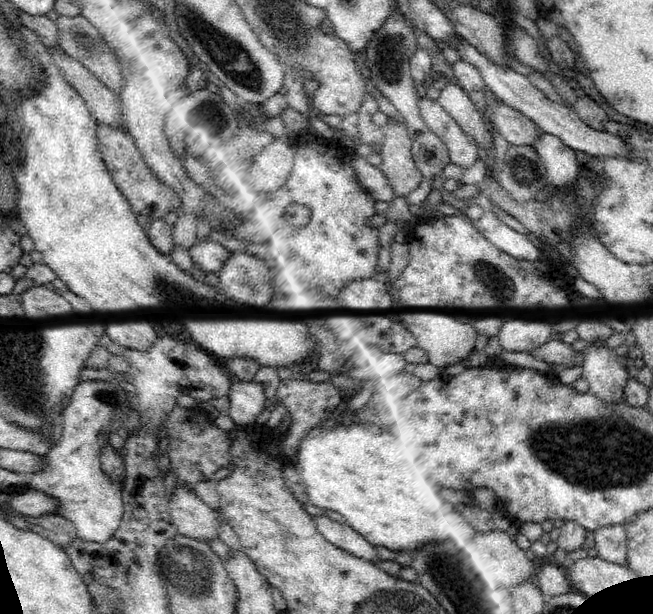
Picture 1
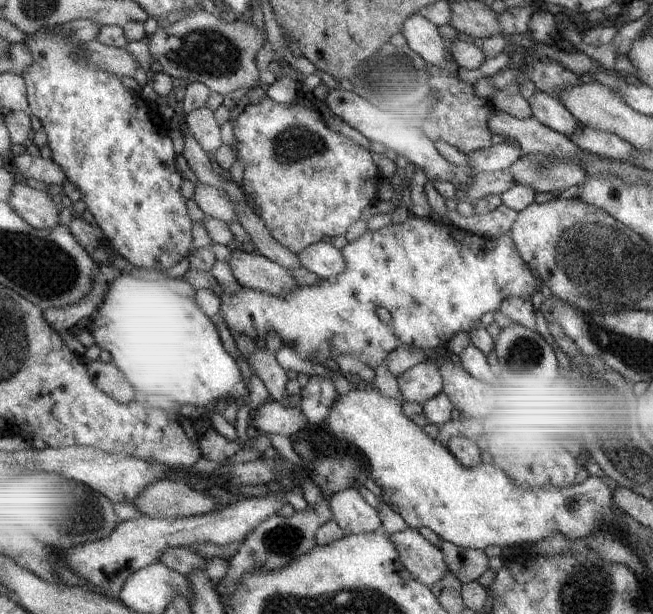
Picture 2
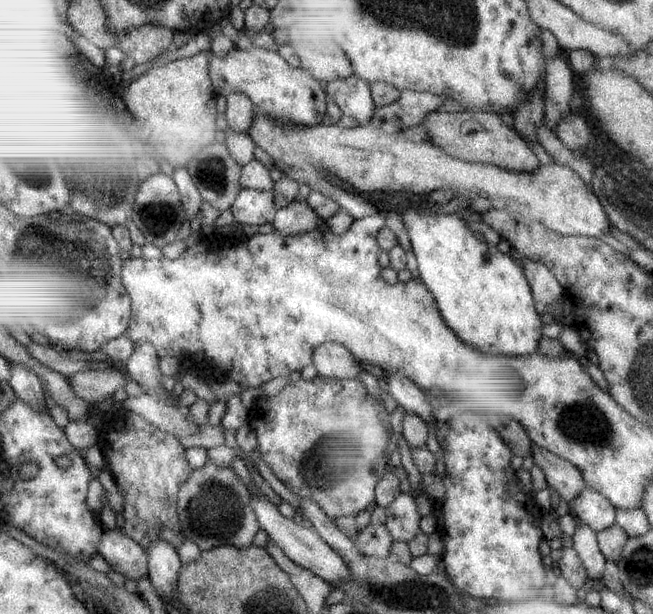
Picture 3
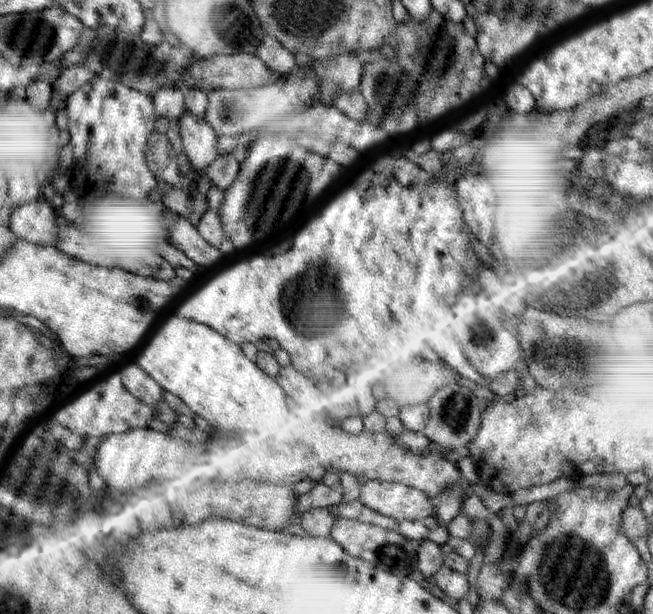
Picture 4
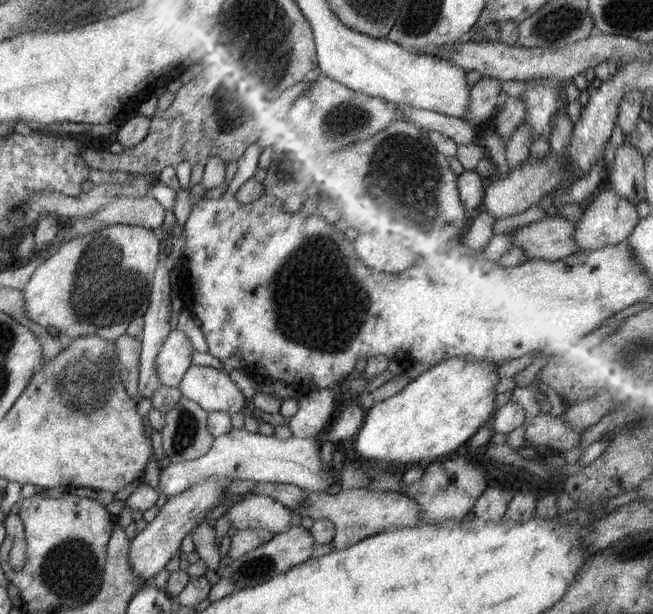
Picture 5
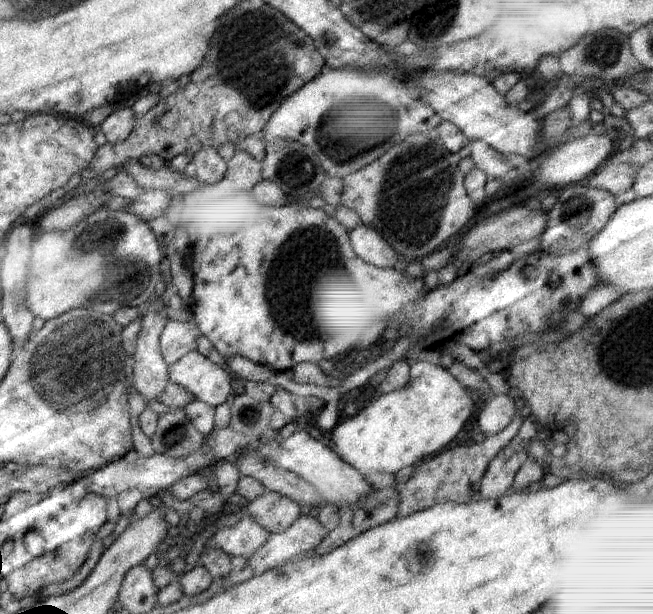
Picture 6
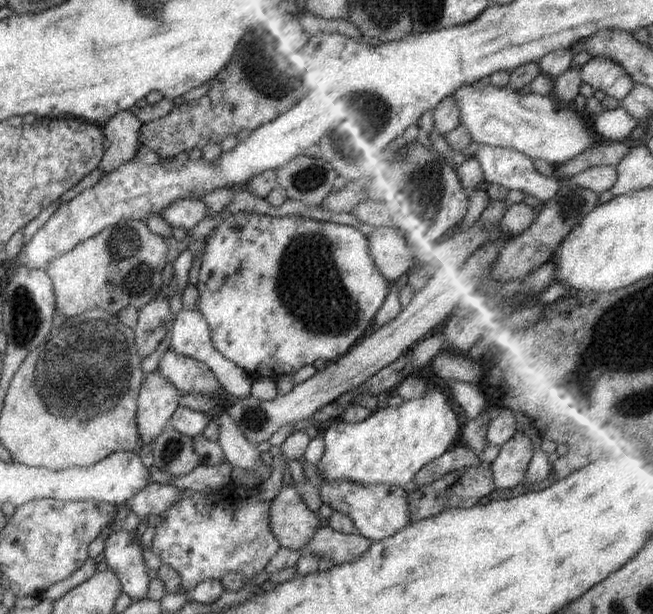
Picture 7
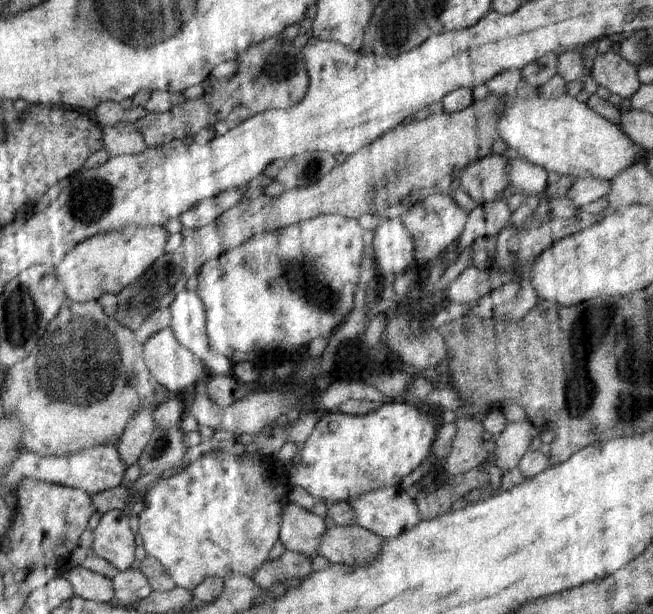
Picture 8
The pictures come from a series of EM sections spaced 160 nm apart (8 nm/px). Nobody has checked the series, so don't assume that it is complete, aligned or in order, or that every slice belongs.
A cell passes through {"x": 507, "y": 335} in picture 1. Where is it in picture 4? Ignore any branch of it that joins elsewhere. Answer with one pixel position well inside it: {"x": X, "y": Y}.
{"x": 199, "y": 142}

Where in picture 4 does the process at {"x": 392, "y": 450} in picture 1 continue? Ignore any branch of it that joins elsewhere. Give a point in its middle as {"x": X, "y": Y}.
{"x": 205, "y": 368}

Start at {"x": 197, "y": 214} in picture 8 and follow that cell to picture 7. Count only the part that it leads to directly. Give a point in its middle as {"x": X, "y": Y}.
{"x": 185, "y": 214}

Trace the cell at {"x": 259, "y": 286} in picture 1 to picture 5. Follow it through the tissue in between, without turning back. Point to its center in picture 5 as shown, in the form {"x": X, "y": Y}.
{"x": 213, "y": 391}

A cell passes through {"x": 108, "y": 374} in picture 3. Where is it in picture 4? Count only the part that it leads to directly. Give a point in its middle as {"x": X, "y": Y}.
{"x": 562, "y": 129}

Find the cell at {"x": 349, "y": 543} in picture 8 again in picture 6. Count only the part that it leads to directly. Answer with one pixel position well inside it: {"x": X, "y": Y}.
{"x": 307, "y": 532}

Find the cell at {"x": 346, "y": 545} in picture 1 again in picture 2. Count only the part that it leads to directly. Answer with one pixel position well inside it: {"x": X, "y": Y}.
{"x": 108, "y": 377}

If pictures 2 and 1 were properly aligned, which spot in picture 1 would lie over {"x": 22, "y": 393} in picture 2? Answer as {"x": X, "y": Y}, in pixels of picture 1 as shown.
{"x": 334, "y": 611}

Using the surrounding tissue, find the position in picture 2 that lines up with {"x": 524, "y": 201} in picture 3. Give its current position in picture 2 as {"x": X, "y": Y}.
{"x": 165, "y": 465}

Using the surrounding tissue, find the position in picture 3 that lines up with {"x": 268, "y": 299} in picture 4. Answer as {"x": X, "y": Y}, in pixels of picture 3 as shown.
{"x": 374, "y": 314}

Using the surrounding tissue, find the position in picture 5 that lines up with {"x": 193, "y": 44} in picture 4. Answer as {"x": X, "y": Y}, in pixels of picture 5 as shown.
{"x": 463, "y": 25}

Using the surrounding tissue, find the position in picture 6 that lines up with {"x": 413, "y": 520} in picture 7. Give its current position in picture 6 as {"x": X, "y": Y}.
{"x": 407, "y": 513}

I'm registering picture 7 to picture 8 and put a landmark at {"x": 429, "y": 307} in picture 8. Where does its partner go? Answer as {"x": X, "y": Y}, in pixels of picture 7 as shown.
{"x": 435, "y": 313}

